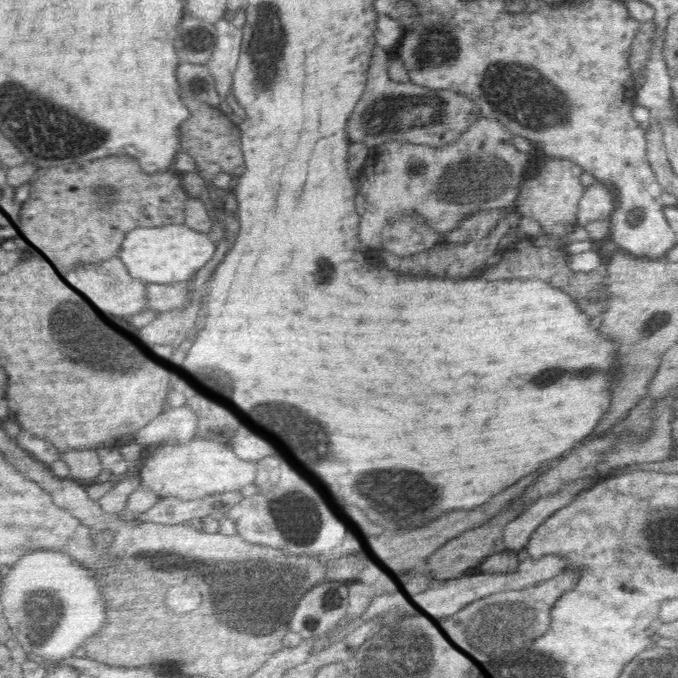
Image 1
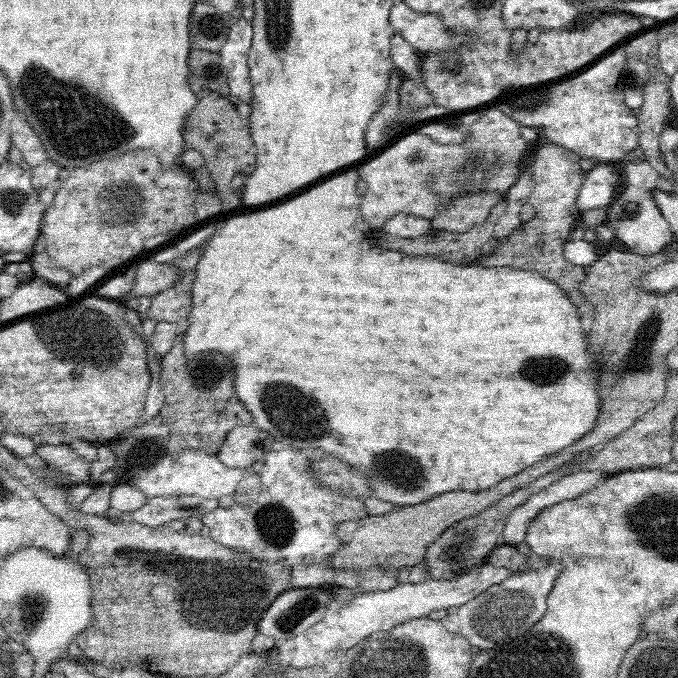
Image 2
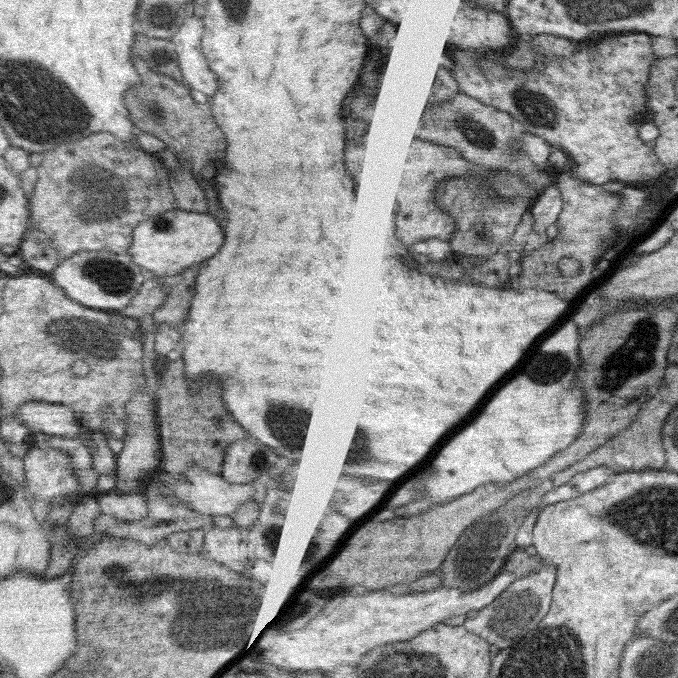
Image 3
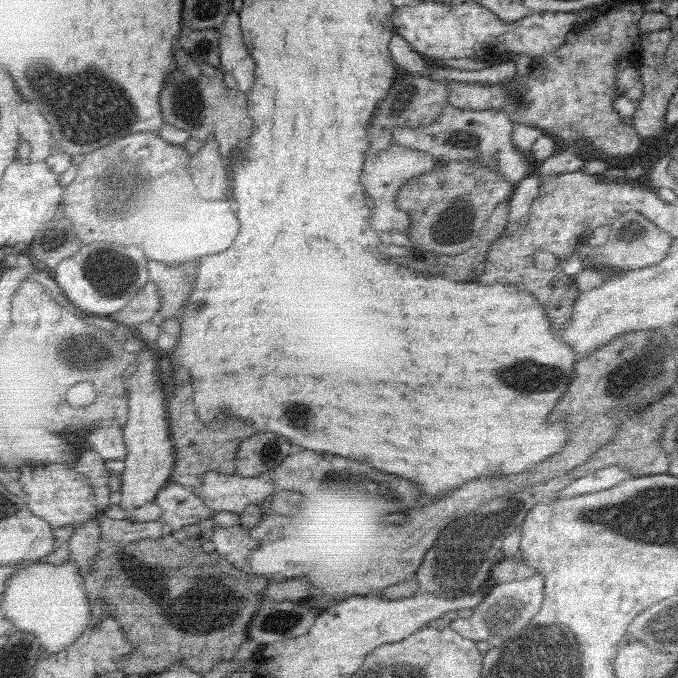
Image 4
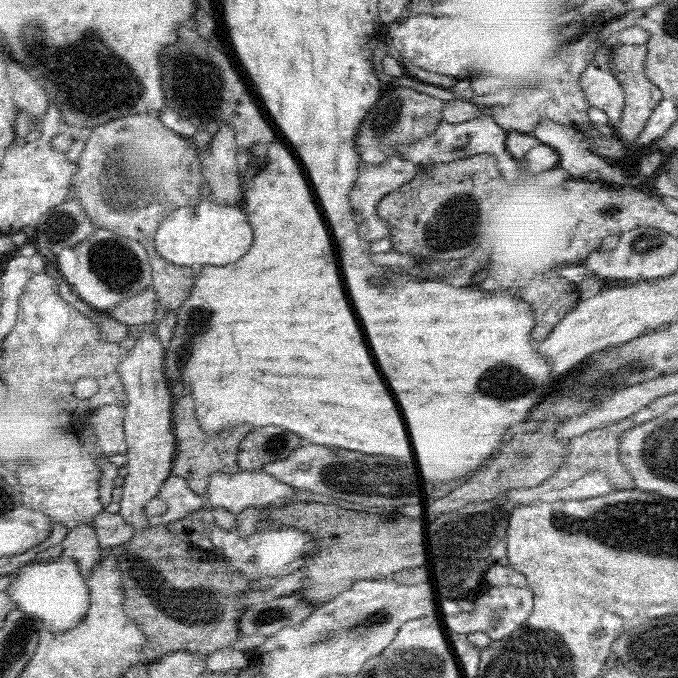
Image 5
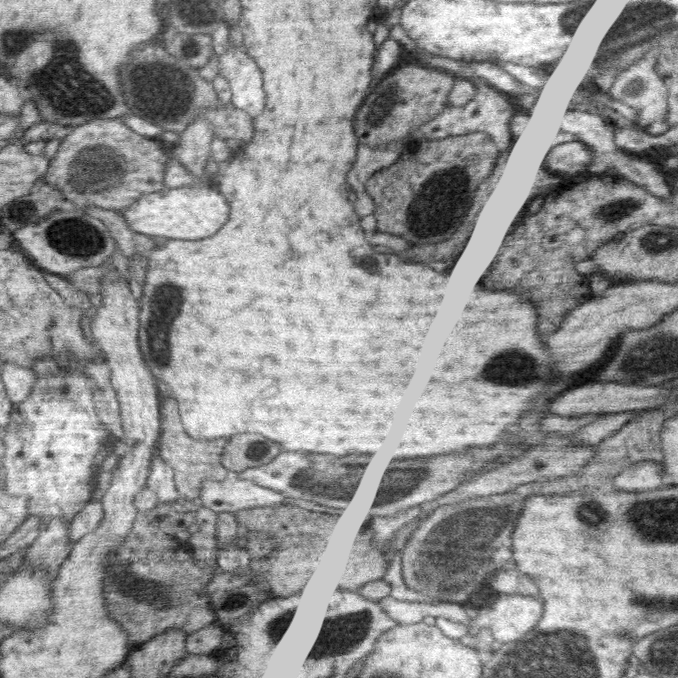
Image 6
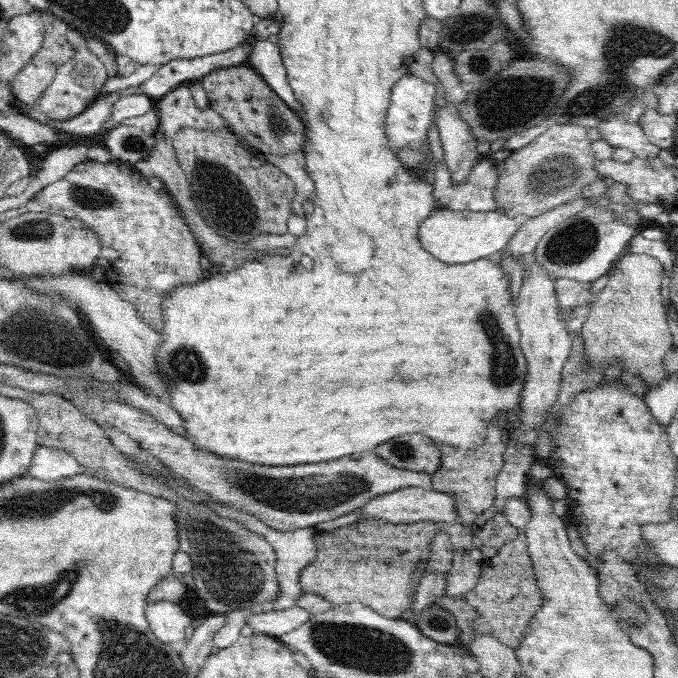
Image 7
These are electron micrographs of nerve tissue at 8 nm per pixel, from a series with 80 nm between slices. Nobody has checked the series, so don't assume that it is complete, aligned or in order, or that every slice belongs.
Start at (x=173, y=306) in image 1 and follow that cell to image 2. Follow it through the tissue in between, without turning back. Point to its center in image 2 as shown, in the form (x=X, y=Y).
(x=151, y=278)

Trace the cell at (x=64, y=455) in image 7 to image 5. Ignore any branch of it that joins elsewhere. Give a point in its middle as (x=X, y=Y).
(x=595, y=485)

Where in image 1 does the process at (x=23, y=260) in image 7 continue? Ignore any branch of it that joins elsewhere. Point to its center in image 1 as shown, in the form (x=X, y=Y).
(x=562, y=80)

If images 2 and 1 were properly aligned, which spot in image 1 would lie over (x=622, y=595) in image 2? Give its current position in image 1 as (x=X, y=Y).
(x=627, y=605)

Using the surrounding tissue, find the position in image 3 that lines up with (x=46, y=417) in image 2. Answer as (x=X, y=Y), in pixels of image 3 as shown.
(x=45, y=407)

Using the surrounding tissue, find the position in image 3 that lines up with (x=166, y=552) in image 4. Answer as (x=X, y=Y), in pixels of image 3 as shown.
(x=157, y=562)

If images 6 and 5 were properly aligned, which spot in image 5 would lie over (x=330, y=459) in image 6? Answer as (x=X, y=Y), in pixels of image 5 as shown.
(x=361, y=455)

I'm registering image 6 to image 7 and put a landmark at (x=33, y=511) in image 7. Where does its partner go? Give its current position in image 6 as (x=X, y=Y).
(x=662, y=521)

